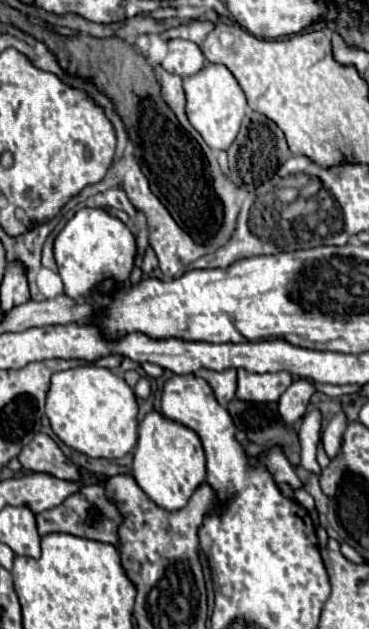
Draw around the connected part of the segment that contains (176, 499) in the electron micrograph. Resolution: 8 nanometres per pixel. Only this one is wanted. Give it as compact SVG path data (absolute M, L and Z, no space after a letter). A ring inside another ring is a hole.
M150 412L138 426L138 444L134 450L134 480L148 498L168 512L184 508L194 490L206 480L206 456L200 438L186 426Z

